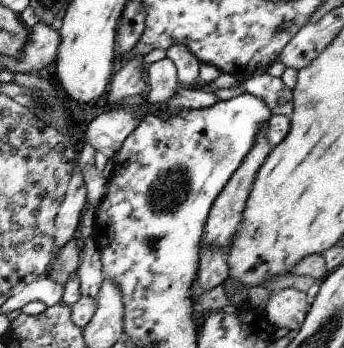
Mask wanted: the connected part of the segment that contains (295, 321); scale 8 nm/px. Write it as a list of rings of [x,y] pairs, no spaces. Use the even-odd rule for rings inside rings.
[[[285,289],[272,294],[264,310],[265,317],[276,327],[298,330],[310,308],[308,295],[296,289]]]

